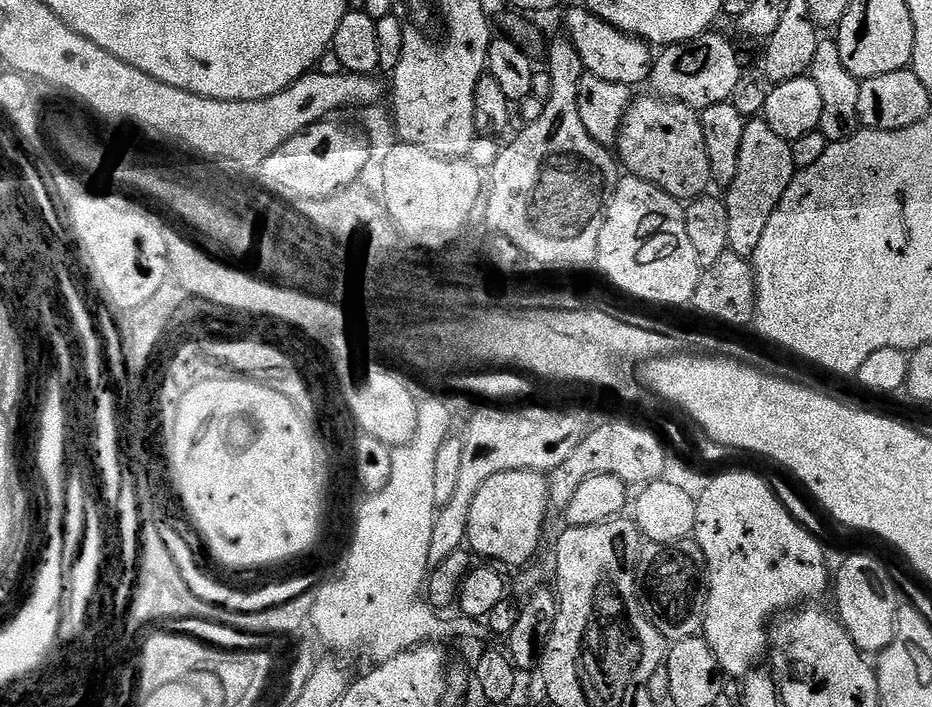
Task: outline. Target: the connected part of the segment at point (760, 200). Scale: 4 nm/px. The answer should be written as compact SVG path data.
M763 118L749 119L744 125L742 150L738 150L738 174L734 174L734 182L726 188L726 203L730 214L728 247L734 254L750 258L754 250L758 250L758 241L770 223L770 214L778 210L778 202L782 202L782 194L786 194L797 171L791 143L778 138L778 134L770 130Z

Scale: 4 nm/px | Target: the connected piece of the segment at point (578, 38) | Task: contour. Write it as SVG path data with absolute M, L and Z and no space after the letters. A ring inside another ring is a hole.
M583 6L570 9L564 24L568 27L566 35L574 50L578 50L578 58L582 58L587 75L602 78L602 82L618 82L631 89L651 77L654 52L647 40L610 26Z

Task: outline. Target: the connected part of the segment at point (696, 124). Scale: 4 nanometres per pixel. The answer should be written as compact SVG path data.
M651 98L652 100L633 99L627 114L624 115L624 124L620 128L620 139L616 141L614 148L618 153L618 160L624 164L629 173L654 186L658 186L666 194L681 202L695 200L709 191L708 184L713 183L710 170L710 158L706 158L706 138L702 138L702 126L699 115L685 104L678 104Z

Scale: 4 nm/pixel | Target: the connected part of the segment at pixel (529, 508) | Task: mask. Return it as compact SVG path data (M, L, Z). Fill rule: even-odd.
M510 470L506 474L494 474L494 478L487 480L482 490L478 490L474 506L470 506L467 547L472 547L480 556L497 560L492 561L497 565L531 565L544 536L548 512L548 478L545 473Z

